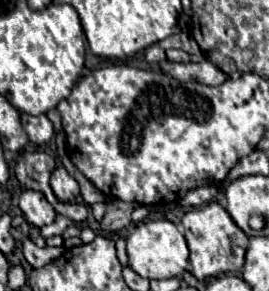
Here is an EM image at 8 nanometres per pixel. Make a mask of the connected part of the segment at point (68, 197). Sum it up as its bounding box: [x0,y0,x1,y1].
[50,166,80,202]

